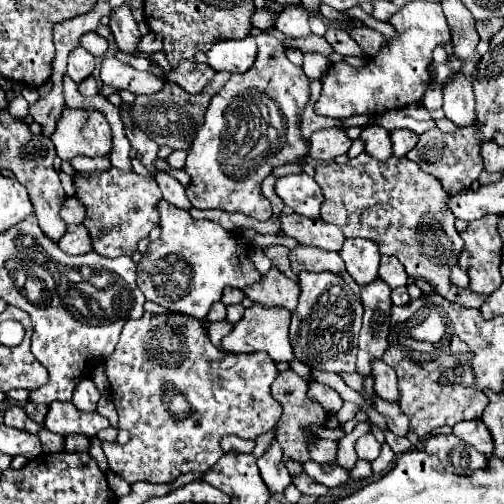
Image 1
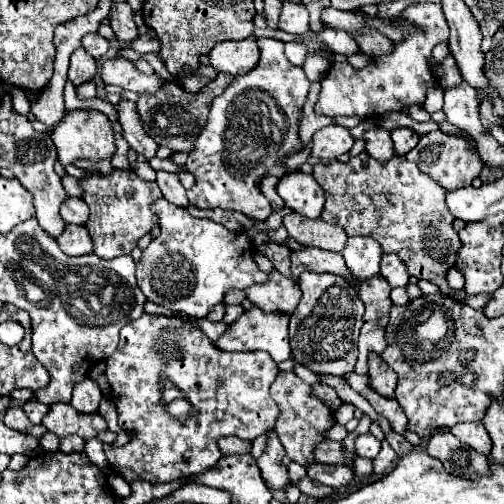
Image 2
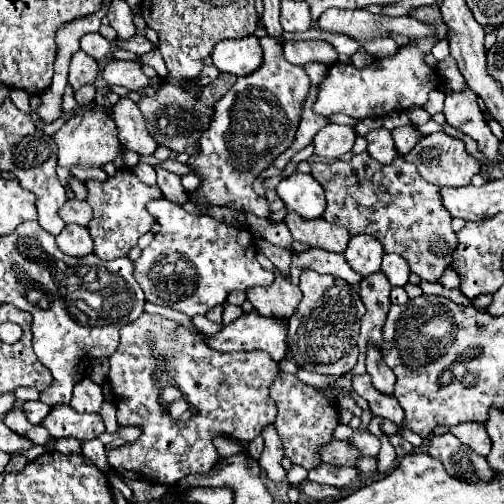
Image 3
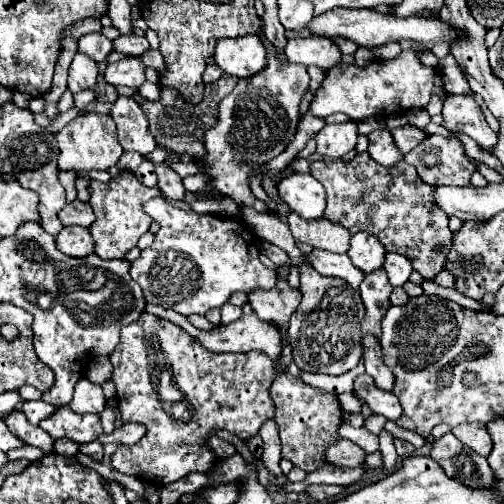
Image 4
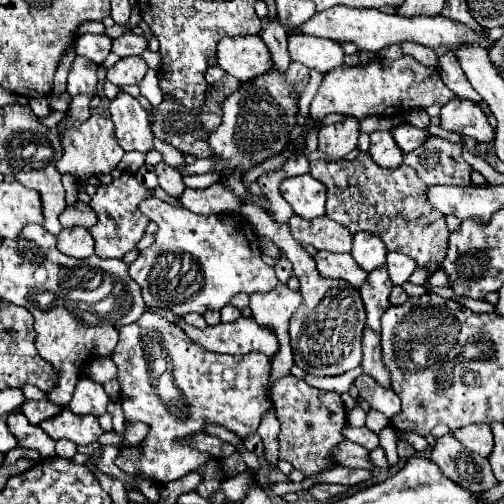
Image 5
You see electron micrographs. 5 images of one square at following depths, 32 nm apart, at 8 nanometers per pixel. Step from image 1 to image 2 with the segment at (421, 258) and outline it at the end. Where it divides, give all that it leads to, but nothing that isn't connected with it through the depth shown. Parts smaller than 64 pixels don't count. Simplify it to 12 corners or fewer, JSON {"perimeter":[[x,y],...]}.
{"perimeter":[[400,156],[318,162],[322,218],[446,286],[460,238],[444,190]]}

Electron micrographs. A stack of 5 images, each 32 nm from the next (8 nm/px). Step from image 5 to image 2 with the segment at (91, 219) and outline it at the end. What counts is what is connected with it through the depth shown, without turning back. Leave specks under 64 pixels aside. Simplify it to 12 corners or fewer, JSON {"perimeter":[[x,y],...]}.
{"perimeter":[[68,198],[60,208],[66,224],[88,222],[90,208],[80,198]]}

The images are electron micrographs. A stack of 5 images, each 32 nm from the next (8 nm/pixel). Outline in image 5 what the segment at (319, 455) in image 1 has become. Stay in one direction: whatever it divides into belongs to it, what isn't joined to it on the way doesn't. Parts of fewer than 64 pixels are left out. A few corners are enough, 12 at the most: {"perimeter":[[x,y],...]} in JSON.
{"perimeter":[[350,440],[340,442],[334,458],[342,466],[376,468],[370,452]]}

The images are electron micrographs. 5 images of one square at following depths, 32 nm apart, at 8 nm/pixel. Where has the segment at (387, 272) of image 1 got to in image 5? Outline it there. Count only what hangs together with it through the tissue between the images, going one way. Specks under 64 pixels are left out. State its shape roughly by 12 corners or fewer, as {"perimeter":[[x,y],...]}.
{"perimeter":[[388,252],[390,280],[402,286],[416,270],[416,260]]}

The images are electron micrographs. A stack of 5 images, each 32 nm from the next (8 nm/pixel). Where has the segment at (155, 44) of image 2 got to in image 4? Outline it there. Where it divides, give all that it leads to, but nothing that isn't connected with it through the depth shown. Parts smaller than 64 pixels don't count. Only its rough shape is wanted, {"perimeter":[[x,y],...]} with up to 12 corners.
{"perimeter":[[120,36],[114,52],[140,56],[148,50],[144,36]]}

